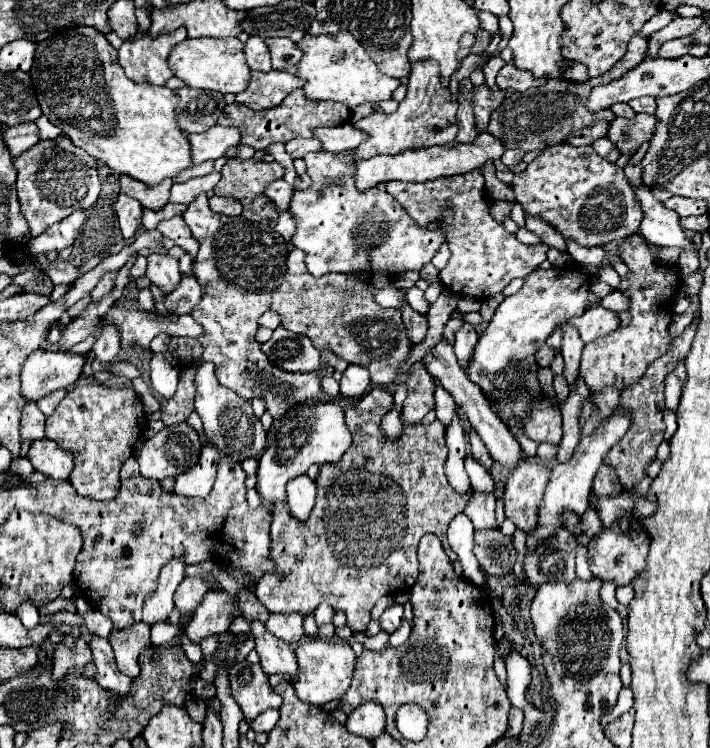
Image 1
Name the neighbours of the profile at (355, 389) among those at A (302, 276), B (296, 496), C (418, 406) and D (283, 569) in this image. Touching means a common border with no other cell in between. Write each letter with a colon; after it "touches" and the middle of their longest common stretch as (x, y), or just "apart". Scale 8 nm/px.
A: touches (366, 369)
B: apart
C: apart
D: touches (363, 395)

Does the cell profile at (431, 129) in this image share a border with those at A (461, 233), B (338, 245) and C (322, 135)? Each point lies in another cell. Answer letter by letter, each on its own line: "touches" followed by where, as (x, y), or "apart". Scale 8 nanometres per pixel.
A: apart
B: touches (351, 158)
C: touches (360, 131)

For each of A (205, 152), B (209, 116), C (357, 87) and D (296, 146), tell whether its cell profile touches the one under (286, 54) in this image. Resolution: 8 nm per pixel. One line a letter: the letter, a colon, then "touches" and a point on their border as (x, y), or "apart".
A: apart
B: apart
C: touches (301, 57)
D: apart

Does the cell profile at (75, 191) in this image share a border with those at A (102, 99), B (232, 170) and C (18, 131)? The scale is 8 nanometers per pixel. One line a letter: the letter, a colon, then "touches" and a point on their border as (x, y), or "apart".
A: touches (81, 147)
B: apart
C: touches (26, 149)

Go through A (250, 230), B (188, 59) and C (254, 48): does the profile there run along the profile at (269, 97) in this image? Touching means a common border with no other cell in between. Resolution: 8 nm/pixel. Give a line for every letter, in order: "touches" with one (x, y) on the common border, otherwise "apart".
A: apart
B: touches (247, 85)
C: touches (261, 71)

